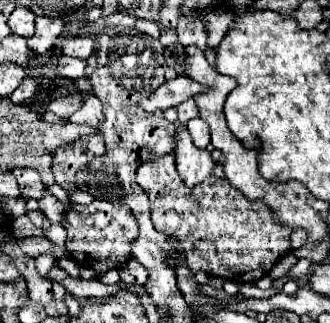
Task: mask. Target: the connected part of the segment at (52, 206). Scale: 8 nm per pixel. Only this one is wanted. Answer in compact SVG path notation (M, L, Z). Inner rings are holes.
M47 189L43 191L43 197L39 199L39 209L45 213L45 217L47 217L51 223L61 221L61 213L65 211L63 205L61 205Z

